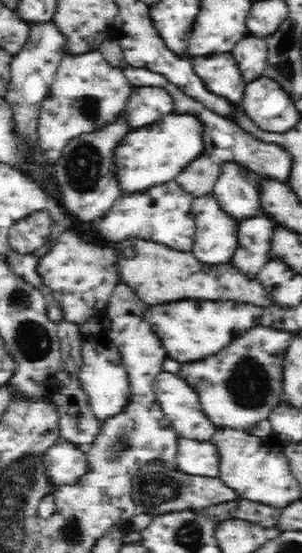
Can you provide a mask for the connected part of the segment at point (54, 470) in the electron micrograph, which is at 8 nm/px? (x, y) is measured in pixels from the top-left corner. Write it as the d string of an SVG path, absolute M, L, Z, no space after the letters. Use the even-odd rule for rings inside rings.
M59 439L59 443L49 447L45 453L45 470L55 486L71 485L77 483L79 478L87 475L89 459L87 452L81 451L73 443Z

